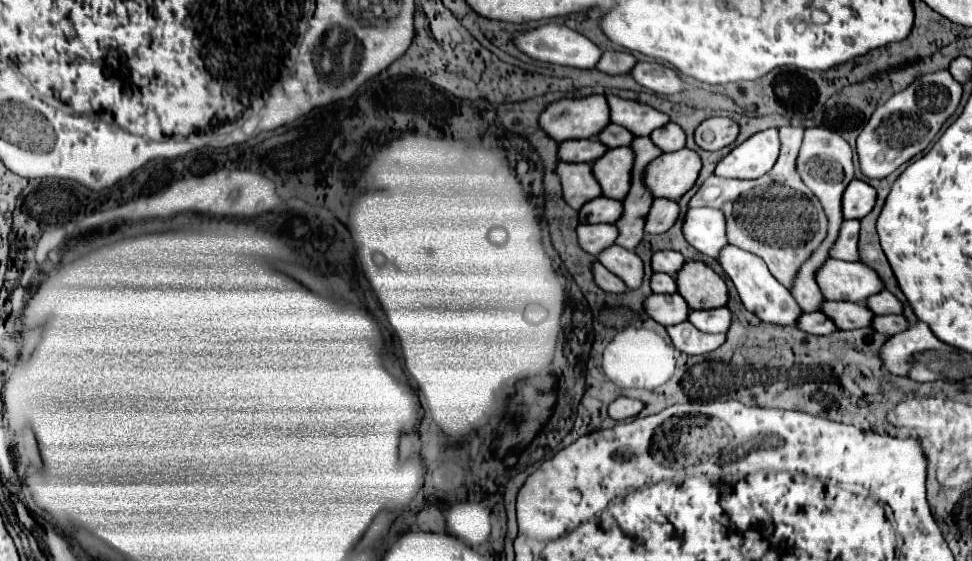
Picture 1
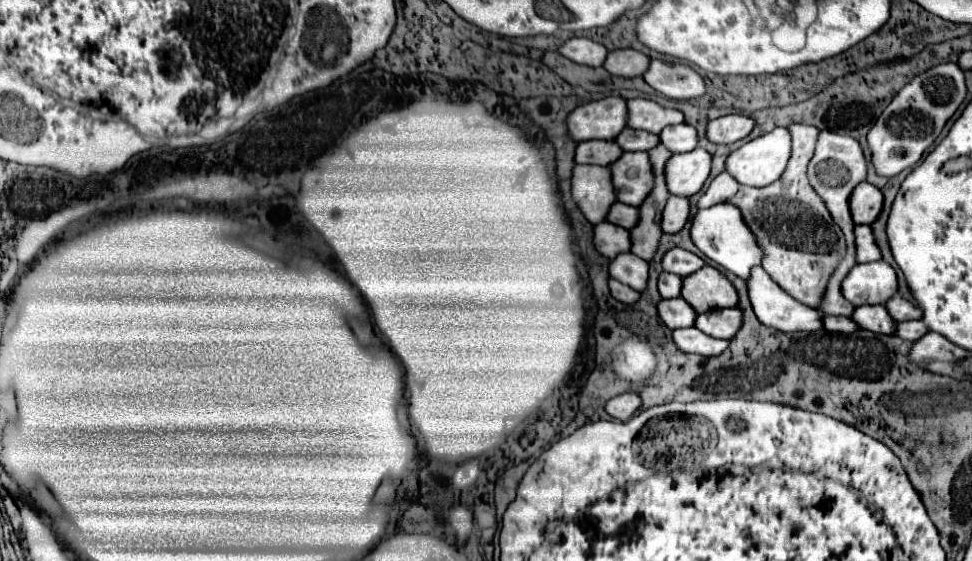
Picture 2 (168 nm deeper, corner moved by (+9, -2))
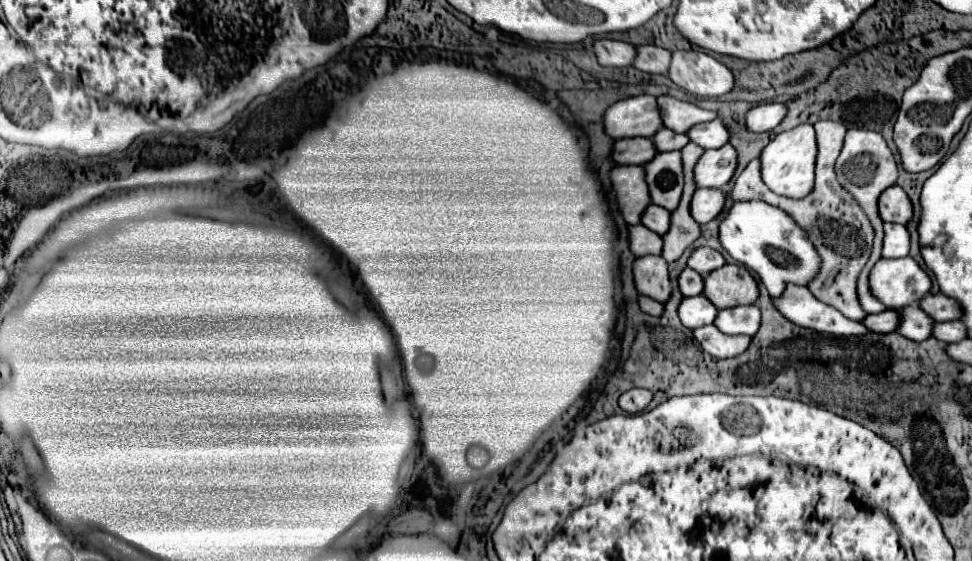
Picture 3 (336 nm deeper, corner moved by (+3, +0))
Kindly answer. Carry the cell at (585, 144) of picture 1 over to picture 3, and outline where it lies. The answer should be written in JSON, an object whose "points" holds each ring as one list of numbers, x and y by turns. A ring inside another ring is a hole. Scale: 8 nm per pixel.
{"points":[[631,137,631,139,617,139,611,149,611,159,615,165,643,165,647,159,655,155,655,147,647,137]]}

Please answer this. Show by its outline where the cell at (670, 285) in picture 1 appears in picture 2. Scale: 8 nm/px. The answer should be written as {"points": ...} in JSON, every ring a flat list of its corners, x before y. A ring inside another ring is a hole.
{"points":[[661,273,659,277,659,293,663,299,671,299,671,297,679,297,681,295,681,287,683,287,683,279,675,273]]}

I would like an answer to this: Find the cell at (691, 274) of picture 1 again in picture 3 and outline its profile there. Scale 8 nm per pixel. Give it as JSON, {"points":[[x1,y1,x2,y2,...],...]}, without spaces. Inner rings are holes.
{"points":[[723,265,705,277,703,295,717,307,737,307,757,301,757,283,741,265]]}

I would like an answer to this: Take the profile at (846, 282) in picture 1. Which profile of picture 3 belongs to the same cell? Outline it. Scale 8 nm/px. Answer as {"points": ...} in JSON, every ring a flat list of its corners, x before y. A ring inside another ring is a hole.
{"points":[[911,257,879,259,869,273,869,289,887,309,897,309,929,293,931,279]]}

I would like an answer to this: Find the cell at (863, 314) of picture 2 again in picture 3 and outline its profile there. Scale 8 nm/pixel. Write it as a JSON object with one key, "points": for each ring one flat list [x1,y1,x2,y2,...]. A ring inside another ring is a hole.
{"points":[[901,307,895,309,897,317,899,317,899,327,897,333,901,333,903,337,909,337,913,341,925,341,931,337,931,327,933,327,933,319,929,319,919,307]]}

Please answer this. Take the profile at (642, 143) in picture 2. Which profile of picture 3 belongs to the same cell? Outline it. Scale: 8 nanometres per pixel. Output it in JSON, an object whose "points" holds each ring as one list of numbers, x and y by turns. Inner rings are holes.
{"points":[[659,129,653,137,651,137,653,145,657,151,675,151,685,147,685,143,689,143,689,139,685,139,685,135,673,133,669,129]]}

